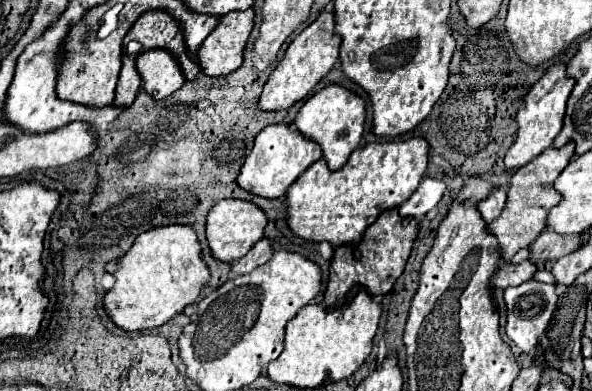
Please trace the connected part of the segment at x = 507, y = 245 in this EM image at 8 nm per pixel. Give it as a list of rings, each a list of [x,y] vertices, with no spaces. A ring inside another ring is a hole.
[[[565,144],[559,150],[547,148],[531,164],[519,168],[513,174],[503,214],[497,220],[493,220],[491,224],[487,224],[487,232],[497,236],[497,240],[499,240],[499,252],[501,252],[501,258],[505,263],[510,263],[515,252],[519,252],[521,248],[527,248],[531,244],[531,240],[535,240],[535,236],[539,236],[543,232],[547,212],[559,202],[559,196],[553,188],[553,182],[563,172],[563,168],[569,164],[573,154],[575,154],[573,144]]]

